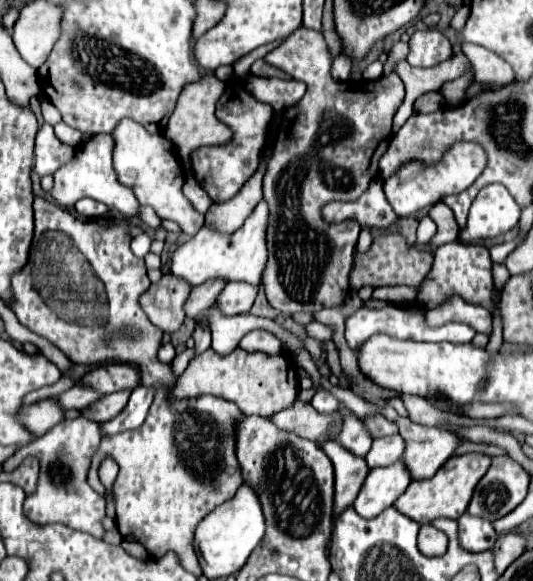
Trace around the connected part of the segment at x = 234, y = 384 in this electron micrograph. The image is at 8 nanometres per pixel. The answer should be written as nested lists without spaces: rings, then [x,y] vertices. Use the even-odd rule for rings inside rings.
[[[207,349],[201,355],[195,355],[189,361],[185,373],[177,379],[177,397],[199,397],[199,395],[215,395],[227,401],[233,401],[241,413],[245,415],[263,415],[271,417],[281,409],[289,409],[299,393],[299,379],[295,375],[295,365],[285,355],[267,357],[263,353],[247,353],[243,349],[235,349],[227,357],[219,357],[213,349]]]

